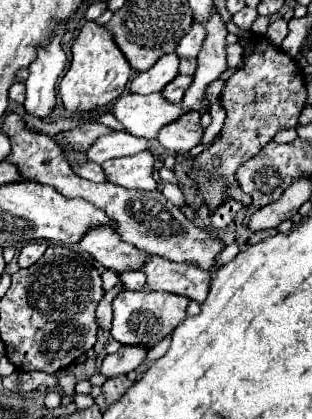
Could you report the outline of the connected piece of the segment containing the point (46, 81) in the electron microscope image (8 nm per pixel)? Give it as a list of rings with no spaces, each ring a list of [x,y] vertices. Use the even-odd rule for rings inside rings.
[[[65,22],[55,24],[55,34],[47,48],[39,48],[37,58],[29,66],[29,76],[25,80],[27,98],[23,106],[31,116],[45,118],[55,108],[55,82],[65,68],[65,52],[59,46],[63,32]]]

